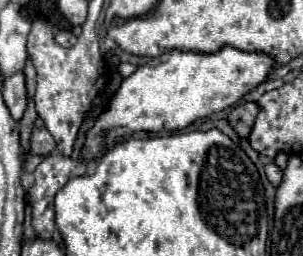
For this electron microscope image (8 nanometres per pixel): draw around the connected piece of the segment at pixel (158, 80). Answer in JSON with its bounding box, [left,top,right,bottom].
[81,46,275,160]

